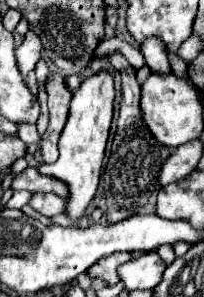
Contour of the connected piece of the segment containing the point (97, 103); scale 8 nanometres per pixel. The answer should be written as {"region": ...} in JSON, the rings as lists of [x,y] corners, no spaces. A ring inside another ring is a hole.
{"region":[[[97,74],[97,76],[83,80],[81,88],[73,92],[69,120],[59,138],[57,162],[39,166],[41,174],[59,178],[61,182],[67,184],[69,198],[65,198],[65,214],[73,222],[81,220],[81,216],[85,214],[85,210],[87,210],[89,202],[93,200],[97,186],[99,186],[101,164],[103,164],[105,146],[107,146],[107,138],[109,138],[109,126],[111,126],[111,118],[113,118],[113,98],[115,98],[115,88],[113,88],[113,78],[109,74]]]}

